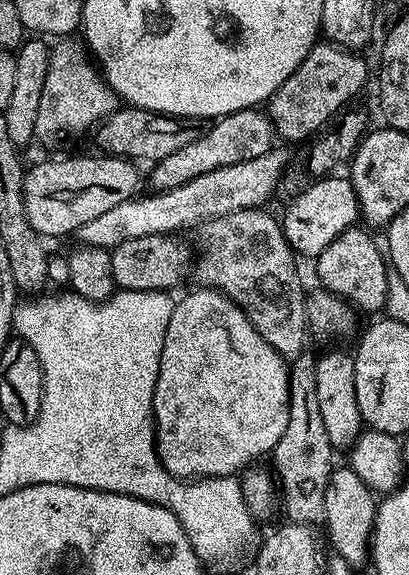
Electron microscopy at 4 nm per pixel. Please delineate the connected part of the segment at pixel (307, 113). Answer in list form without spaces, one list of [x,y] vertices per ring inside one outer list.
[[[327,41],[317,42],[310,53],[306,53],[302,65],[298,65],[298,69],[294,69],[294,73],[282,81],[282,85],[266,104],[266,110],[272,116],[276,134],[281,140],[311,140],[351,104],[348,102],[368,83],[368,63],[360,55],[363,54]]]

